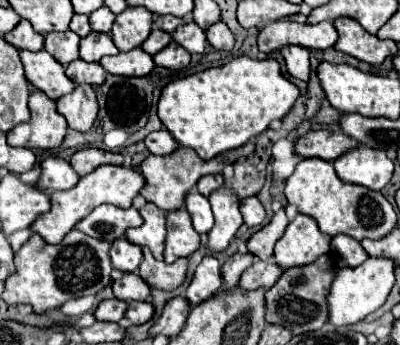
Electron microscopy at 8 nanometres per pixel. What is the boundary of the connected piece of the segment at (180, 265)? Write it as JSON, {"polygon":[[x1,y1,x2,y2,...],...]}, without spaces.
{"polygon":[[142,249,144,259,140,263,138,275,154,289,162,289,162,291,174,291,176,287,180,287,186,279,188,273,188,259,178,259,176,263,168,265,164,261,156,261,150,253,150,249]]}

